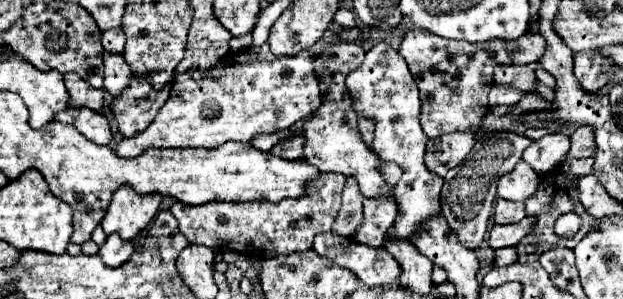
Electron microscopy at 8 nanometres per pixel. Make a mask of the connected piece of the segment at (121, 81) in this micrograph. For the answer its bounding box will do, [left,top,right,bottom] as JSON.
[104,54,132,98]

